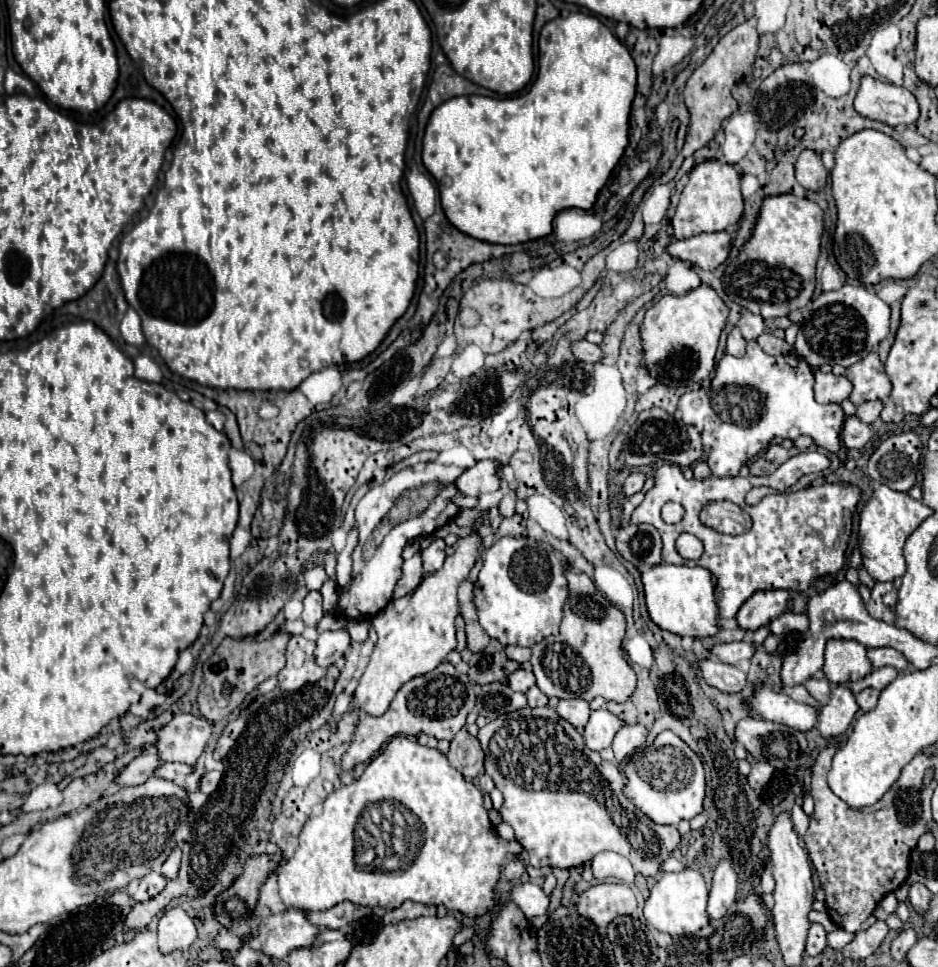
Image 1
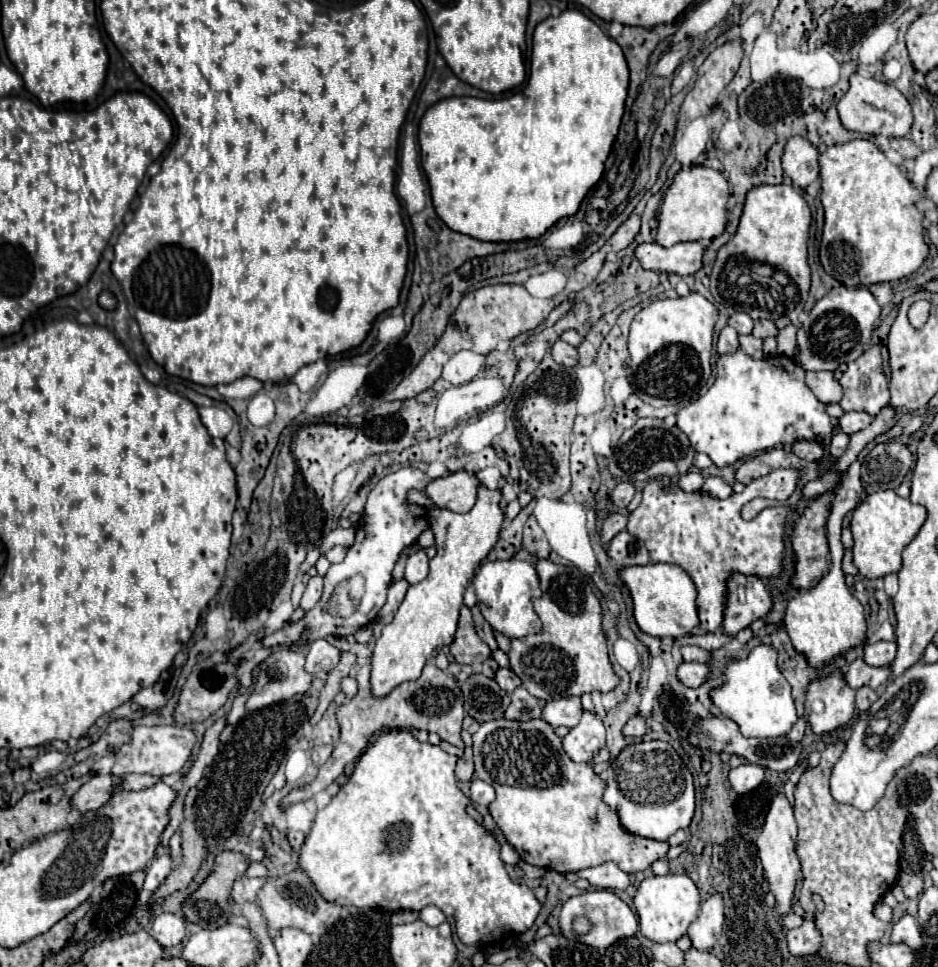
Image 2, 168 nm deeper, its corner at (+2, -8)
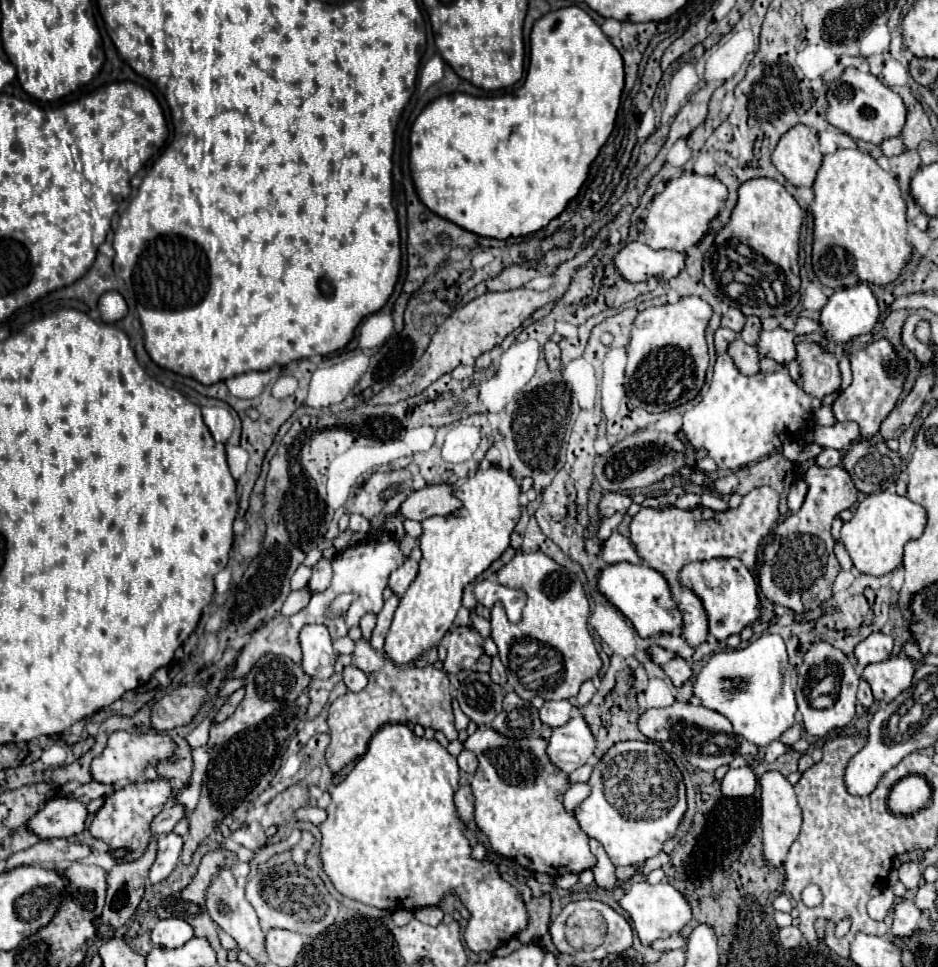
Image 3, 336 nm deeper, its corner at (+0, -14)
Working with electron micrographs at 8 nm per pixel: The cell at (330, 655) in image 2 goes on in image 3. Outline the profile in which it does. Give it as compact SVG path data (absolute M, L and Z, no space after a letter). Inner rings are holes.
M306 625L302 627L300 635L300 649L302 649L302 669L310 677L328 679L334 673L334 661L338 653L332 647L330 633L326 625Z

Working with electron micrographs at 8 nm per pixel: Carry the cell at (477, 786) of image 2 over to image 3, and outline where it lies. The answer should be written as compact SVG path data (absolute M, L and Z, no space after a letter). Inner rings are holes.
M460 785L456 795L454 795L454 805L456 805L456 813L462 819L462 823L470 823L472 821L472 813L474 813L474 801L472 801L472 791L470 785Z

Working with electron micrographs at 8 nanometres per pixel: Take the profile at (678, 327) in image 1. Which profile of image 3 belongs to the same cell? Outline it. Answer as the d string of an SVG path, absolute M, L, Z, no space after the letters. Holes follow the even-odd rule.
M682 297L674 305L660 305L644 309L634 325L626 365L626 395L634 407L642 407L648 413L662 413L672 407L684 405L694 399L708 369L708 349L704 331L710 321L712 307L700 297Z

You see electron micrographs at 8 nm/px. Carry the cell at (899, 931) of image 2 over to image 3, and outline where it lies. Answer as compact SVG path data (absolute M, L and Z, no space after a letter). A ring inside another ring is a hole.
M900 899L894 909L894 923L892 923L892 933L896 937L906 937L912 935L920 929L920 917L922 913L918 911L918 907L914 905L914 901L910 899Z

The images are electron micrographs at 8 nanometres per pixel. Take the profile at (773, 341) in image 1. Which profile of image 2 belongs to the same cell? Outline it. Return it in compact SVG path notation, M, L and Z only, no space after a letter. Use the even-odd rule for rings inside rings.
M742 335L740 337L740 347L754 359L762 359L762 339L756 339L754 335Z

